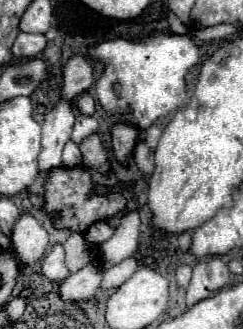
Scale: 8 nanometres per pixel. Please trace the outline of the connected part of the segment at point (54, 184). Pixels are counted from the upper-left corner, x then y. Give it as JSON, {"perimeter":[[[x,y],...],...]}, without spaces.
{"perimeter":[[[57,167],[57,169],[53,169],[51,175],[45,181],[45,189],[47,189],[47,193],[45,193],[47,209],[51,213],[57,211],[61,215],[61,219],[55,221],[55,227],[59,227],[59,229],[85,231],[91,223],[103,221],[103,219],[127,209],[127,201],[121,195],[117,195],[117,193],[107,195],[107,197],[99,197],[99,195],[91,197],[91,191],[93,191],[91,175],[83,167],[73,167],[73,169]]]}

